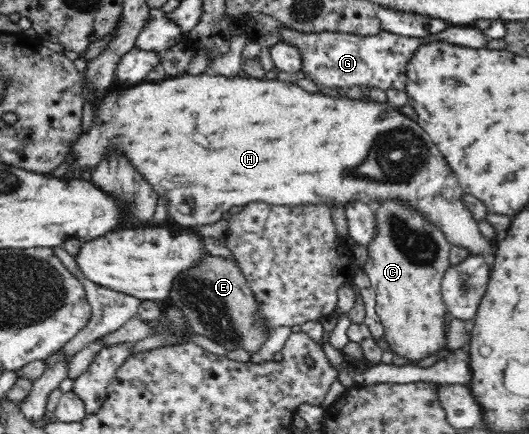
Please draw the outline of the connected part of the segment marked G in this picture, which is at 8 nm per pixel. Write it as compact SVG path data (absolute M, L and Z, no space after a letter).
M453 26L435 36L427 38L409 38L381 31L378 35L362 37L349 33L300 33L281 27L278 31L279 43L285 43L300 52L301 70L305 78L310 79L318 87L329 89L329 94L345 94L354 86L379 88L384 92L389 89L405 92L409 85L407 70L409 61L423 44L455 44L467 49L482 49L488 40L482 31L472 26Z

